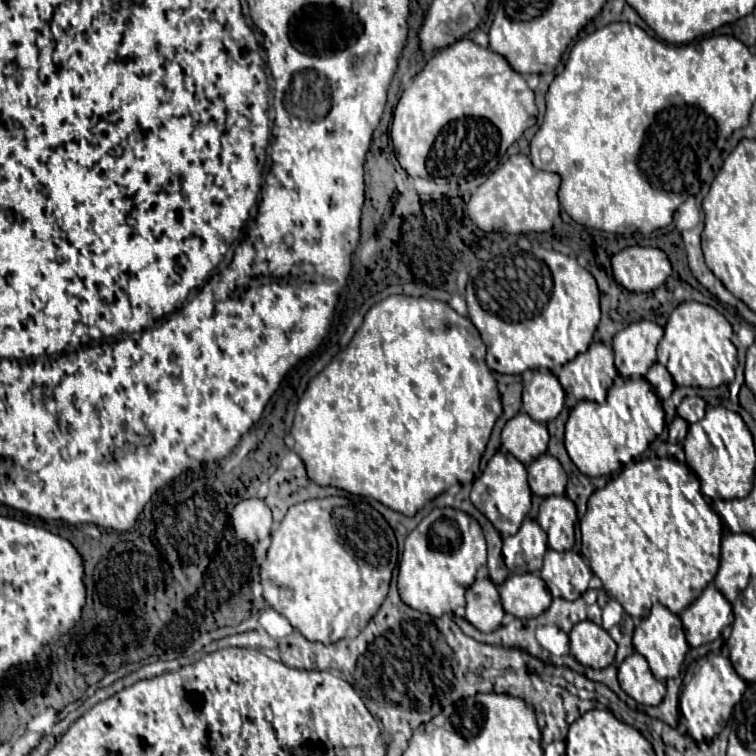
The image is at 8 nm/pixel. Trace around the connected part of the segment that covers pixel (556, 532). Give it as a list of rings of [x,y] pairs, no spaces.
[[[546,497],[540,505],[540,513],[538,513],[538,525],[546,531],[548,535],[548,545],[554,551],[566,551],[572,549],[574,545],[574,525],[578,521],[577,509],[574,503],[568,497]]]

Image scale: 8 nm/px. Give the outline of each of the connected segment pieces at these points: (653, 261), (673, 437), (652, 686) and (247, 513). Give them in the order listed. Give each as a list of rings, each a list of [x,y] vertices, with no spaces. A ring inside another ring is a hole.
[[[626,247],[612,257],[612,277],[632,293],[648,293],[662,287],[672,273],[670,261],[656,247]]]
[[[676,417],[676,419],[668,425],[668,431],[670,431],[670,437],[668,437],[670,443],[684,443],[686,431],[688,431],[688,423],[686,423],[682,417]]]
[[[632,653],[618,667],[618,679],[622,689],[640,705],[658,705],[666,693],[662,681],[654,679],[646,659],[638,653]]]
[[[244,499],[232,511],[232,531],[236,539],[254,543],[270,535],[272,511],[262,499]]]

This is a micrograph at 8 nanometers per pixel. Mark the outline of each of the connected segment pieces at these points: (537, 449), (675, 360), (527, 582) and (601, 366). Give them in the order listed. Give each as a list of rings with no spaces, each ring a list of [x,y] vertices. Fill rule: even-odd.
[[[522,411],[504,425],[502,447],[522,465],[530,465],[534,459],[546,453],[548,429],[546,425],[530,419],[530,415]]]
[[[696,301],[680,303],[668,317],[664,337],[658,345],[658,361],[670,371],[676,385],[712,389],[731,383],[735,378],[737,349],[730,343],[733,329],[714,309]],[[728,359],[728,363],[726,363]]]
[[[536,573],[510,575],[498,589],[504,611],[518,619],[542,615],[552,601],[550,591],[546,591],[546,583],[542,583],[542,577]]]
[[[596,341],[586,353],[566,363],[558,373],[560,385],[576,401],[604,403],[606,393],[616,377],[612,347]]]

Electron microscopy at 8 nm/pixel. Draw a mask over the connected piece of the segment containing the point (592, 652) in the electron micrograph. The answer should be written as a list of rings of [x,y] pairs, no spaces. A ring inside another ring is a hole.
[[[582,621],[570,631],[570,653],[584,667],[604,669],[614,661],[616,643],[600,625]]]

